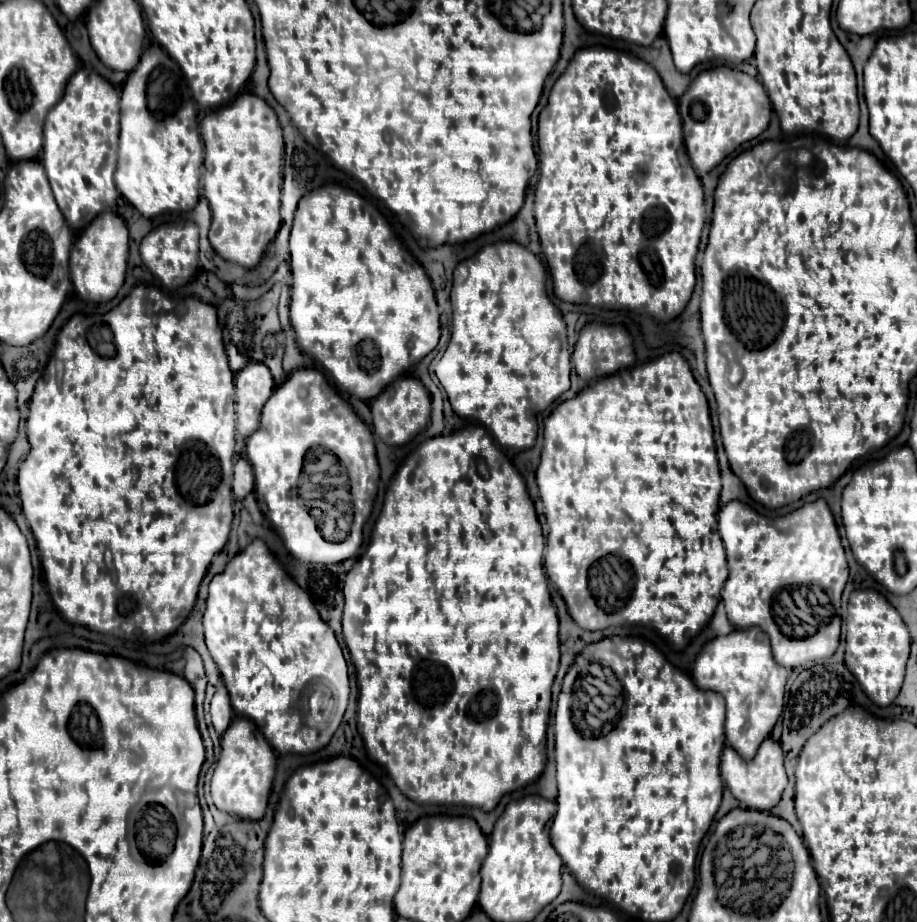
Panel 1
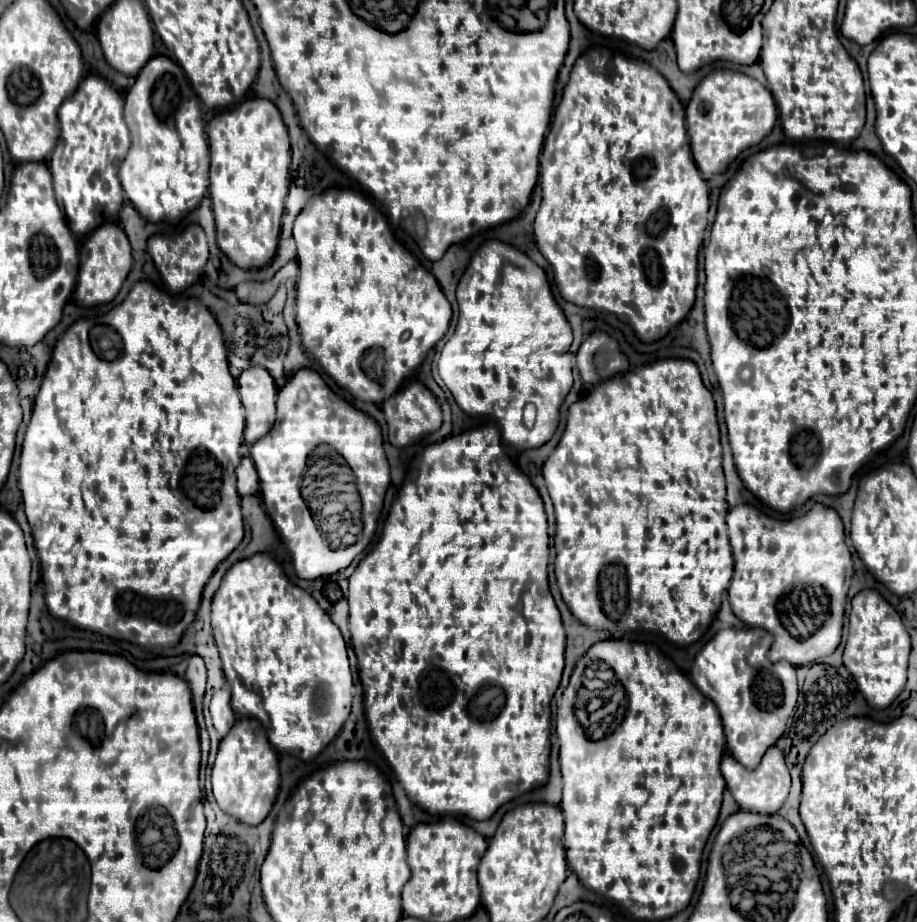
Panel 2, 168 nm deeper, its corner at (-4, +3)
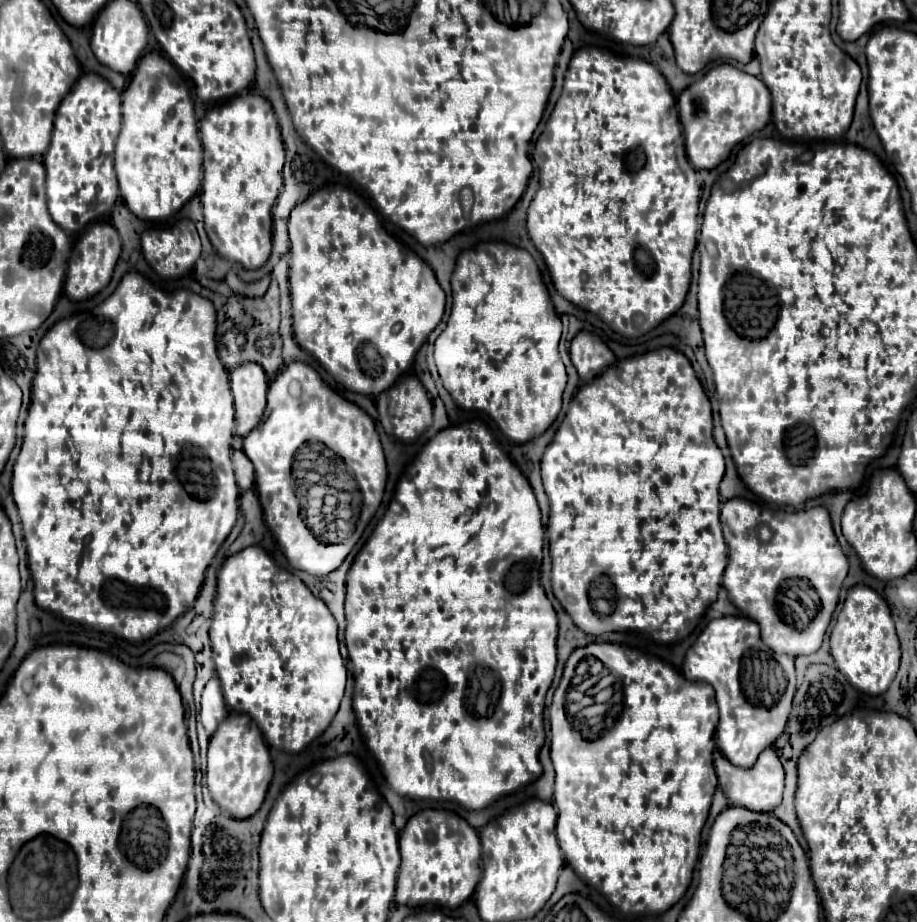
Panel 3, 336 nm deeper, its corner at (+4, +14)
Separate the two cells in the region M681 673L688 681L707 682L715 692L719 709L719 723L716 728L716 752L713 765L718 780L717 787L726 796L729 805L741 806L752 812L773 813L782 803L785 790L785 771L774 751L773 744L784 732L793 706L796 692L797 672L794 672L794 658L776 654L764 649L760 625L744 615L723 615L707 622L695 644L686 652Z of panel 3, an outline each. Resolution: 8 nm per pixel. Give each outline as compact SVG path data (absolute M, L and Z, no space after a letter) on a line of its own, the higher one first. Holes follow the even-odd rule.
M723 615L707 622L695 644L686 652L681 673L688 681L707 682L715 692L719 709L719 723L716 728L716 752L722 753L730 763L740 768L752 768L766 748L773 747L774 742L784 732L793 706L796 692L797 672L794 672L794 658L786 654L776 654L764 649L760 625L744 615Z
M773 747L763 750L752 768L734 766L719 752L713 755L713 765L718 780L717 787L722 790L729 805L741 806L752 812L773 813L774 809L782 803L785 771Z

